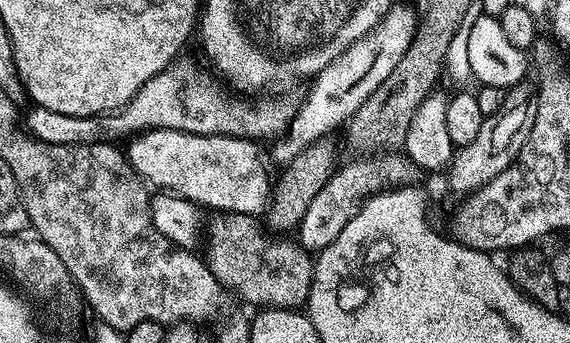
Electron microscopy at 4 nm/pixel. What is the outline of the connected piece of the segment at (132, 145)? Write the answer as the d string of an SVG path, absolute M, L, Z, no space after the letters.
M162 130L141 132L127 141L126 155L132 168L141 180L153 189L172 192L199 206L201 209L216 208L217 213L237 212L257 218L265 215L270 204L270 184L264 181L264 156L255 139L243 136L199 136L178 130Z

